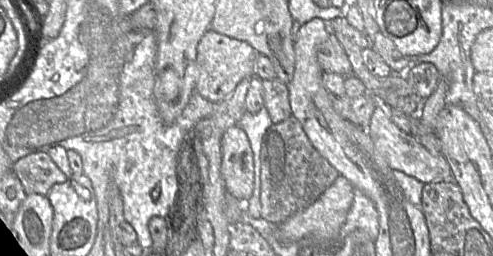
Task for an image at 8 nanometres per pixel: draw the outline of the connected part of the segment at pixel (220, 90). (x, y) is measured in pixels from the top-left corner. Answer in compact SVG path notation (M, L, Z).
M208 29L197 46L195 91L212 103L221 102L243 79L255 76L256 57L256 51L247 42Z

